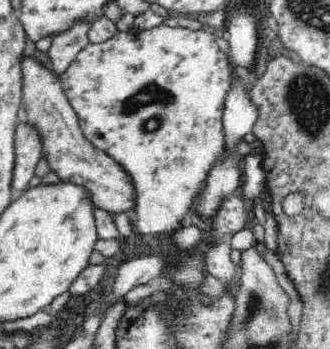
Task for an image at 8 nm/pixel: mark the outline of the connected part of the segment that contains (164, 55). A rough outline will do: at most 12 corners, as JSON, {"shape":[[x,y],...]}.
{"shape":[[201,27],[117,31],[59,74],[85,137],[172,232],[222,153]]}

